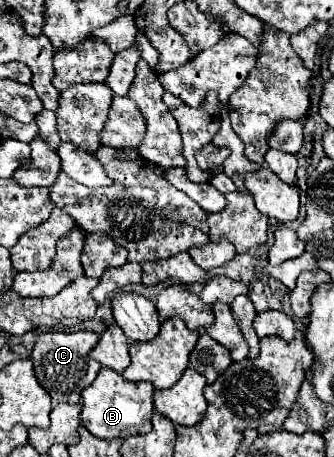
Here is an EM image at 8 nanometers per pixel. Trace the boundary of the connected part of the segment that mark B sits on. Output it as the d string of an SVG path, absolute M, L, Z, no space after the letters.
M101 368L95 382L81 394L81 422L97 438L127 438L131 434L147 434L153 414L151 382L129 382L119 372Z

